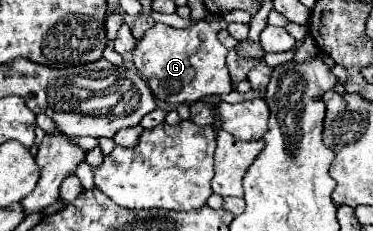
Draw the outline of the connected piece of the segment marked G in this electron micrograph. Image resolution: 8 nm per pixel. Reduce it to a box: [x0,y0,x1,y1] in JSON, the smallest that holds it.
[133,21,231,103]

